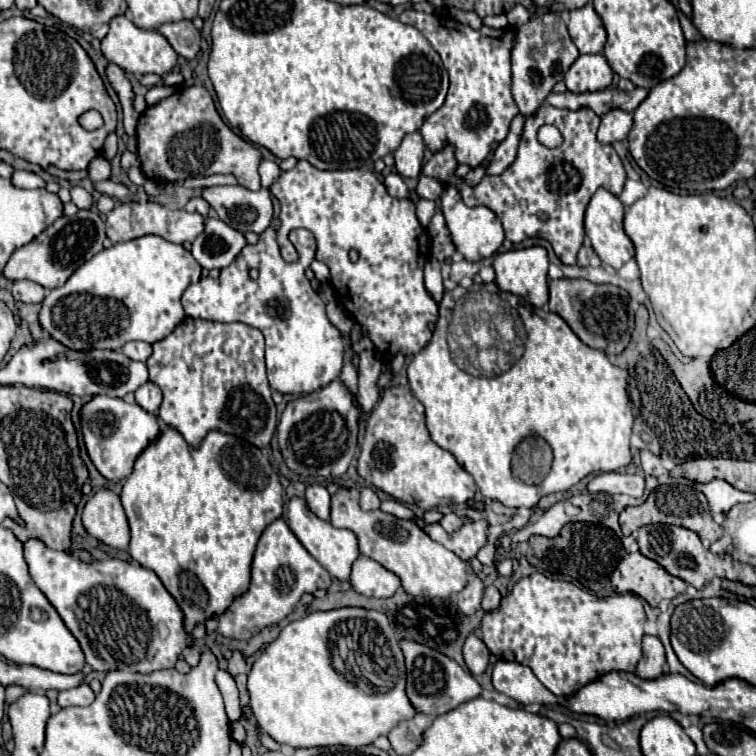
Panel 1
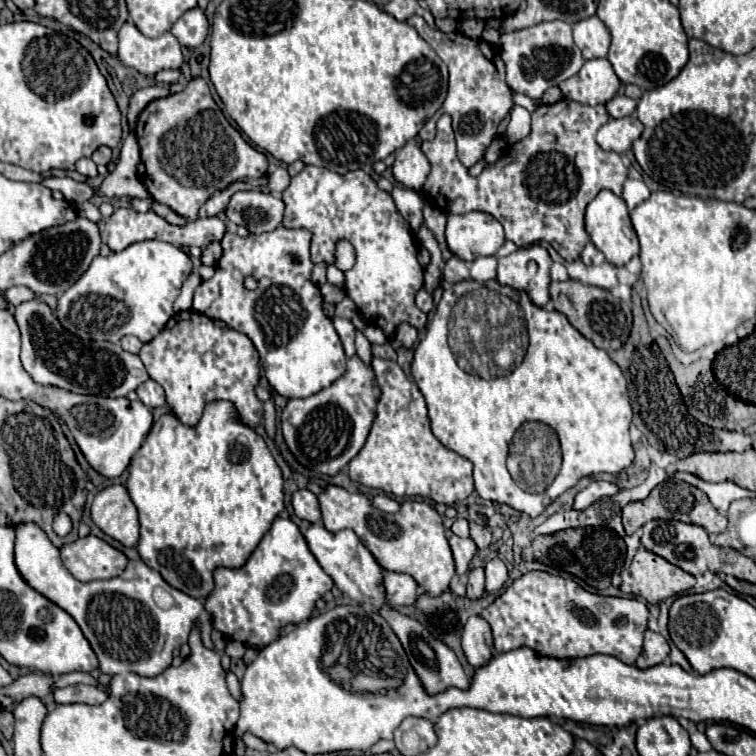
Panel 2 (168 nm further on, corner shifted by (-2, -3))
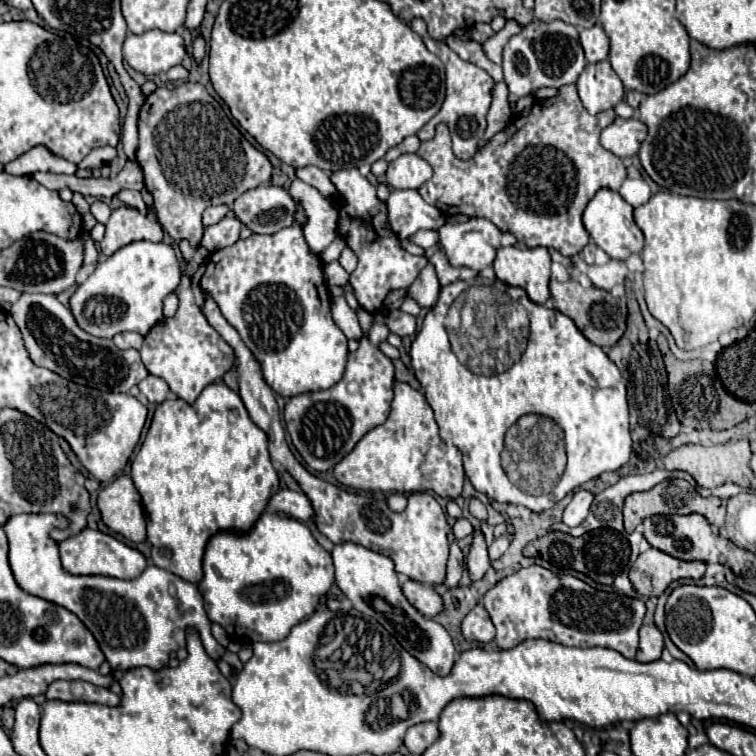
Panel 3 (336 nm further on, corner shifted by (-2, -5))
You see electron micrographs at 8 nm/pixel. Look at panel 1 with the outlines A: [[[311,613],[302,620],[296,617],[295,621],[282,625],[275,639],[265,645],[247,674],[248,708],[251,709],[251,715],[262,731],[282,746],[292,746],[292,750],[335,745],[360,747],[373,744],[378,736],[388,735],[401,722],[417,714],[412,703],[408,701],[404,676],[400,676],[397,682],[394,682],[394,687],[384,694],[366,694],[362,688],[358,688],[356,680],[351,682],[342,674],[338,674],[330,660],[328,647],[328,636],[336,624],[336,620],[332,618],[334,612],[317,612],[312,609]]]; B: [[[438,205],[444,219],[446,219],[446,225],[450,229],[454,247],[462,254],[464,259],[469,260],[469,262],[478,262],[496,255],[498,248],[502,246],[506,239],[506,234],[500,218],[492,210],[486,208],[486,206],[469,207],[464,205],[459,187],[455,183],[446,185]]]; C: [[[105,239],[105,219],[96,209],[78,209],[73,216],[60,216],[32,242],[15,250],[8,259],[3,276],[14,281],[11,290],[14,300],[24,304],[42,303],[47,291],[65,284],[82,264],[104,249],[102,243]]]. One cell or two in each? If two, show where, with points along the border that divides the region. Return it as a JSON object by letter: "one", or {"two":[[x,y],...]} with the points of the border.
{"A":"one","B":"one","C":{"two":[[14,281],[22,278],[31,279],[39,283],[46,291]]}}

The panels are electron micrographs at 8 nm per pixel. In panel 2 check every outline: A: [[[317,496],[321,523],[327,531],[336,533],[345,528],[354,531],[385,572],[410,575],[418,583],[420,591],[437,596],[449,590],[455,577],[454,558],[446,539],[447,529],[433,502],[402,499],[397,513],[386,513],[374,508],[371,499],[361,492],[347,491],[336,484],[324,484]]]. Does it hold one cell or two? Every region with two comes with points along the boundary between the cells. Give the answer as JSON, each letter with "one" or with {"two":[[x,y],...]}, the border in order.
{"A":"one"}

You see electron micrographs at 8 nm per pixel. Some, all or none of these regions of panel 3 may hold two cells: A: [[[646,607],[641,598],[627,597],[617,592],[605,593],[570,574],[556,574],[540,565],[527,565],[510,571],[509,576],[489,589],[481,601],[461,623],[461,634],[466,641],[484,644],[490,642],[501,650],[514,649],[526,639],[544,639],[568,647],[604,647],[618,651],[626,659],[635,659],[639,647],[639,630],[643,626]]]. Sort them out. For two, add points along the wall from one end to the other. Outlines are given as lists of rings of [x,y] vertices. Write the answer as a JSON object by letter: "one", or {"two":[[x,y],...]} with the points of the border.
{"A":{"two":[[481,604],[493,624],[494,642]]}}

